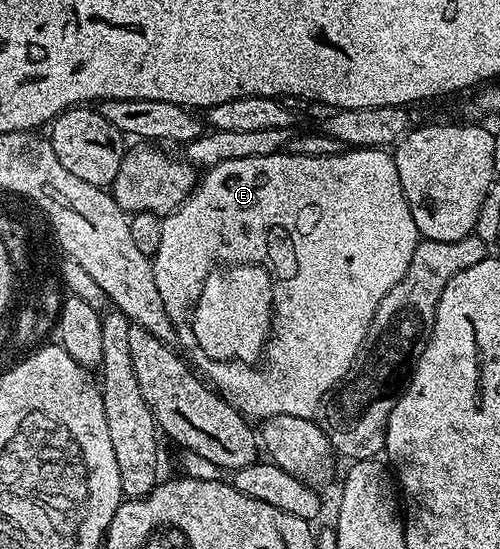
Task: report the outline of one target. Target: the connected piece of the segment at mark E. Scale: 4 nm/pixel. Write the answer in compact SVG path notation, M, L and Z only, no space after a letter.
M345 148L340 154L323 154L322 156L306 156L305 154L290 154L287 152L279 152L270 156L254 156L246 160L226 160L217 166L207 167L208 174L199 179L192 195L187 198L180 207L173 210L161 221L162 240L158 240L158 248L154 255L152 270L156 273L156 283L158 284L158 292L162 295L162 304L166 304L166 312L170 316L170 320L176 326L177 335L181 339L188 338L192 334L192 338L196 341L196 346L209 358L212 362L221 362L224 365L224 374L232 382L240 382L240 395L234 398L234 405L241 414L252 420L263 420L272 418L275 414L289 414L290 416L302 416L303 418L315 419L316 412L320 408L320 401L326 396L326 392L330 392L330 388L334 384L338 384L338 380L342 380L342 376L346 376L346 372L350 368L350 364L354 364L354 360L358 356L358 352L362 348L362 344L366 340L366 332L370 328L370 324L374 320L374 312L378 312L378 304L382 304L382 300L386 296L386 292L390 292L390 288L394 288L394 284L398 284L398 280L402 280L402 276L406 276L406 268L410 268L410 256L414 256L414 248L421 242L421 236L418 228L414 224L414 216L410 216L410 204L406 204L406 196L402 192L402 180L398 180L398 168L396 167L396 159L387 149L379 150L362 150L359 148Z

